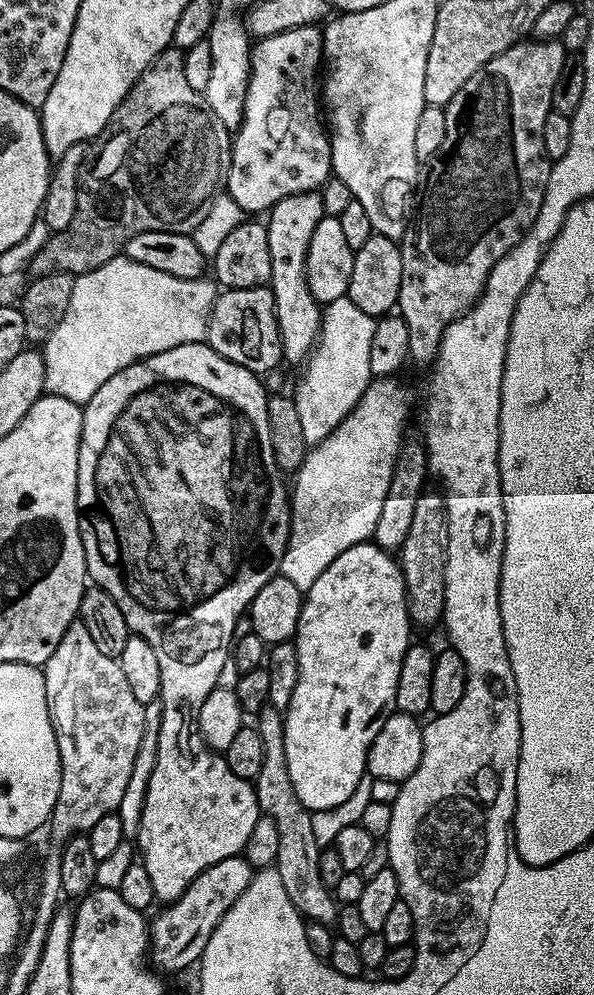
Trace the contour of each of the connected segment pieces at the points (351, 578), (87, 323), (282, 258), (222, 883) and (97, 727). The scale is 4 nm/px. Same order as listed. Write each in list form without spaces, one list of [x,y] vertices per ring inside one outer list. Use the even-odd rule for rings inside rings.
[[[365,542],[350,546],[322,574],[318,574],[318,582],[306,589],[302,614],[298,618],[298,626],[294,643],[298,650],[298,682],[294,682],[294,694],[290,694],[290,702],[284,712],[284,737],[286,738],[286,767],[290,770],[290,782],[294,782],[294,794],[298,794],[298,802],[306,806],[313,814],[328,814],[331,808],[340,808],[356,792],[360,779],[365,779],[368,767],[368,751],[370,742],[382,730],[382,722],[396,707],[396,691],[398,690],[398,670],[402,670],[402,658],[406,654],[408,645],[413,639],[414,625],[408,617],[408,603],[404,589],[404,575],[400,572],[399,563],[393,553],[385,552],[374,542]]]
[[[123,254],[114,257],[110,262],[106,262],[106,266],[98,266],[98,270],[90,270],[86,274],[76,277],[74,294],[70,294],[70,306],[66,306],[66,314],[62,317],[62,322],[58,322],[58,330],[54,330],[54,334],[50,334],[50,338],[45,340],[42,345],[44,365],[46,366],[45,393],[61,396],[70,402],[83,406],[88,403],[90,398],[94,398],[94,394],[102,386],[102,382],[114,378],[114,374],[118,374],[118,370],[122,370],[139,360],[144,360],[148,356],[162,354],[162,350],[170,350],[174,346],[201,343],[208,335],[210,310],[214,306],[217,295],[218,285],[215,279],[174,278],[174,274],[162,274],[162,270],[154,270],[151,266],[142,266],[142,262],[134,262],[130,257]]]
[[[315,191],[282,198],[282,202],[272,207],[266,216],[270,238],[270,287],[274,294],[280,341],[284,360],[297,366],[307,361],[309,352],[316,345],[316,337],[320,335],[322,305],[314,298],[314,294],[310,294],[310,286],[306,282],[306,250],[310,250],[310,237],[324,215],[322,198],[319,191]]]
[[[243,854],[231,856],[222,862],[218,862],[214,866],[210,866],[206,870],[202,870],[202,874],[198,874],[198,878],[194,878],[190,882],[190,886],[186,886],[186,890],[177,900],[165,903],[163,907],[161,907],[164,909],[162,909],[156,917],[151,917],[151,963],[155,965],[161,973],[180,972],[183,968],[190,967],[191,964],[193,967],[193,965],[199,961],[200,956],[206,950],[206,942],[210,942],[210,934],[214,934],[214,930],[218,926],[218,922],[222,922],[222,918],[226,914],[226,910],[230,910],[230,906],[234,906],[234,902],[238,902],[238,898],[246,890],[246,886],[250,886],[253,875],[254,870],[250,866],[250,862],[243,856]]]
[[[74,622],[68,627],[66,634],[62,638],[62,642],[58,642],[58,650],[54,650],[54,654],[50,654],[48,661],[42,665],[42,671],[44,673],[44,681],[46,682],[48,713],[56,731],[58,754],[60,755],[60,789],[58,790],[58,802],[52,811],[50,829],[52,828],[53,838],[57,842],[63,842],[77,834],[88,833],[94,826],[94,822],[106,818],[106,814],[116,812],[119,809],[122,802],[122,794],[126,794],[126,786],[130,783],[130,773],[134,771],[134,760],[138,758],[138,748],[142,746],[144,710],[146,705],[138,702],[138,698],[134,698],[134,693],[130,691],[130,685],[126,682],[126,674],[122,674],[122,670],[120,669],[119,659],[115,656],[102,654],[102,650],[98,650],[98,645],[94,643],[94,638],[90,638],[90,630],[86,630],[86,626],[79,622]]]

